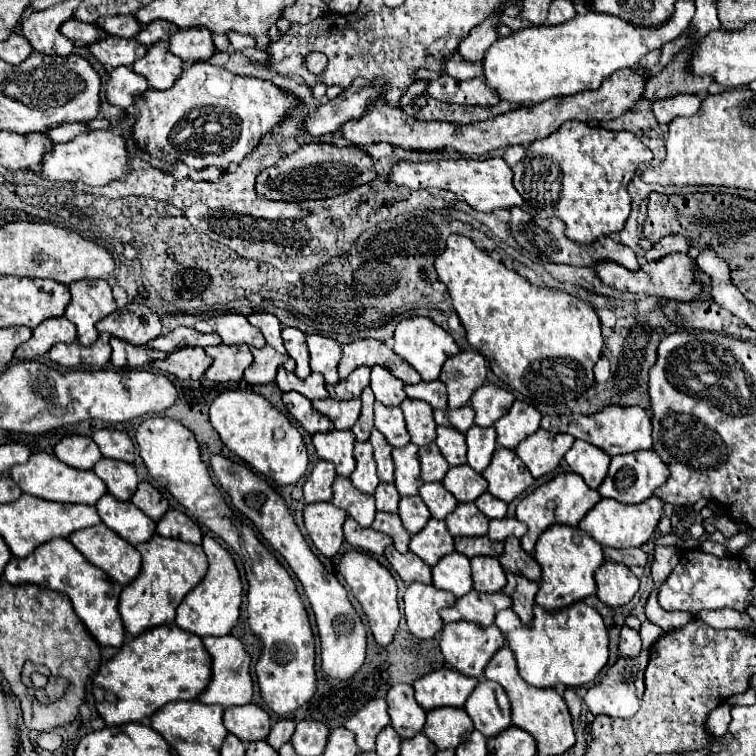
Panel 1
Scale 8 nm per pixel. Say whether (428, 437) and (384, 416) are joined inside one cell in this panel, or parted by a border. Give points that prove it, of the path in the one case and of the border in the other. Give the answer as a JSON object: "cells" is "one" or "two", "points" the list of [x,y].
{"cells":"two","points":[[401,406],[406,421],[406,428],[410,435],[410,442]]}

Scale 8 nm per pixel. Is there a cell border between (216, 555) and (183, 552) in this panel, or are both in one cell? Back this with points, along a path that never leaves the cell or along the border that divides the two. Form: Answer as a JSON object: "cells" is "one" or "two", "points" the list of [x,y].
{"cells":"two","points":[[175,622],[177,607],[187,596],[187,593],[192,591],[207,574],[208,561],[202,544]]}

